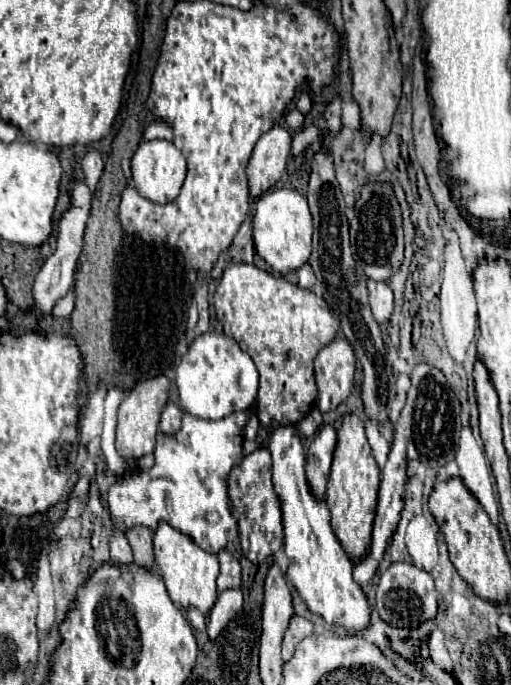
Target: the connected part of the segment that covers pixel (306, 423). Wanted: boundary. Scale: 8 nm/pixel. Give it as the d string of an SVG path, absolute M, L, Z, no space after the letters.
M313 408L311 414L307 414L307 416L305 416L305 418L303 418L295 428L299 430L299 436L301 436L301 438L313 438L321 424L323 424L321 412L319 412L317 408Z

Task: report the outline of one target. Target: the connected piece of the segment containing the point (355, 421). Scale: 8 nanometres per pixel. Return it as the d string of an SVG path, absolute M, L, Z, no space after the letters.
M355 414L345 416L337 432L339 432L339 438L337 438L335 454L333 454L333 466L329 474L325 502L331 510L331 528L335 536L339 538L347 556L353 562L357 562L367 556L367 550L371 546L371 530L373 530L373 520L375 520L381 470L371 454L369 442L365 438L363 422Z

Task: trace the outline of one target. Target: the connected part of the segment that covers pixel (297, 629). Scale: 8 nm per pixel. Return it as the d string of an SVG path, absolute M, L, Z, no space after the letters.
M293 616L291 618L291 624L285 632L285 638L283 638L283 660L289 662L291 660L291 654L295 652L295 646L305 638L305 636L311 636L313 634L313 624L301 616Z

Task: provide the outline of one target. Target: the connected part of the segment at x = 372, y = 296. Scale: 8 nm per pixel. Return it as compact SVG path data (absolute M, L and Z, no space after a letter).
M369 280L367 288L369 288L369 306L373 310L373 318L379 324L387 322L391 312L393 312L393 292L391 292L389 284Z

